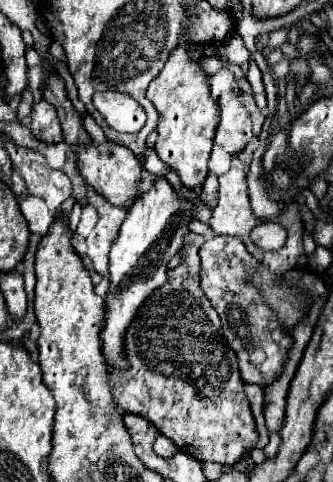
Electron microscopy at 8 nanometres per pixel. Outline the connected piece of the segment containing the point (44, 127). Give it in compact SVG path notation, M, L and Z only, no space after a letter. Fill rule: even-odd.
M41 100L37 104L33 104L31 110L31 132L37 140L53 144L53 142L61 142L63 140L63 132L61 132L61 124L55 112L55 106Z

